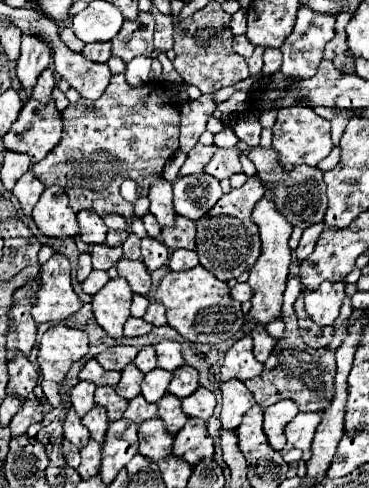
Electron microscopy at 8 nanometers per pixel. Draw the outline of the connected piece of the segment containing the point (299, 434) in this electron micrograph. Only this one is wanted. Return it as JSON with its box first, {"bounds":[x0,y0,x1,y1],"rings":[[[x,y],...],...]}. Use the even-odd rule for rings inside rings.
{"bounds":[281,413,321,461],"rings":[[[299,413],[291,423],[285,427],[287,435],[287,445],[281,453],[287,453],[289,449],[301,449],[303,451],[303,461],[309,461],[311,457],[311,441],[315,435],[315,429],[321,421],[319,413]]]}

